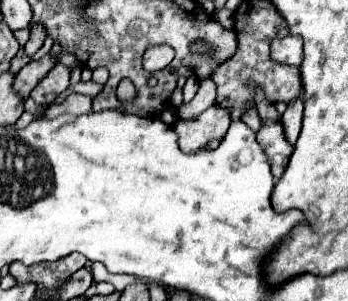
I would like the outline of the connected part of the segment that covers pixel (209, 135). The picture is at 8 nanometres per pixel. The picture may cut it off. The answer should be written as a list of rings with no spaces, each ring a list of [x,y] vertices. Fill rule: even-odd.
[[[211,106],[195,120],[177,120],[175,132],[179,134],[179,148],[183,152],[197,152],[209,144],[209,140],[221,140],[231,124],[231,116],[221,106]],[[215,118],[221,118],[221,136],[215,134]]]

